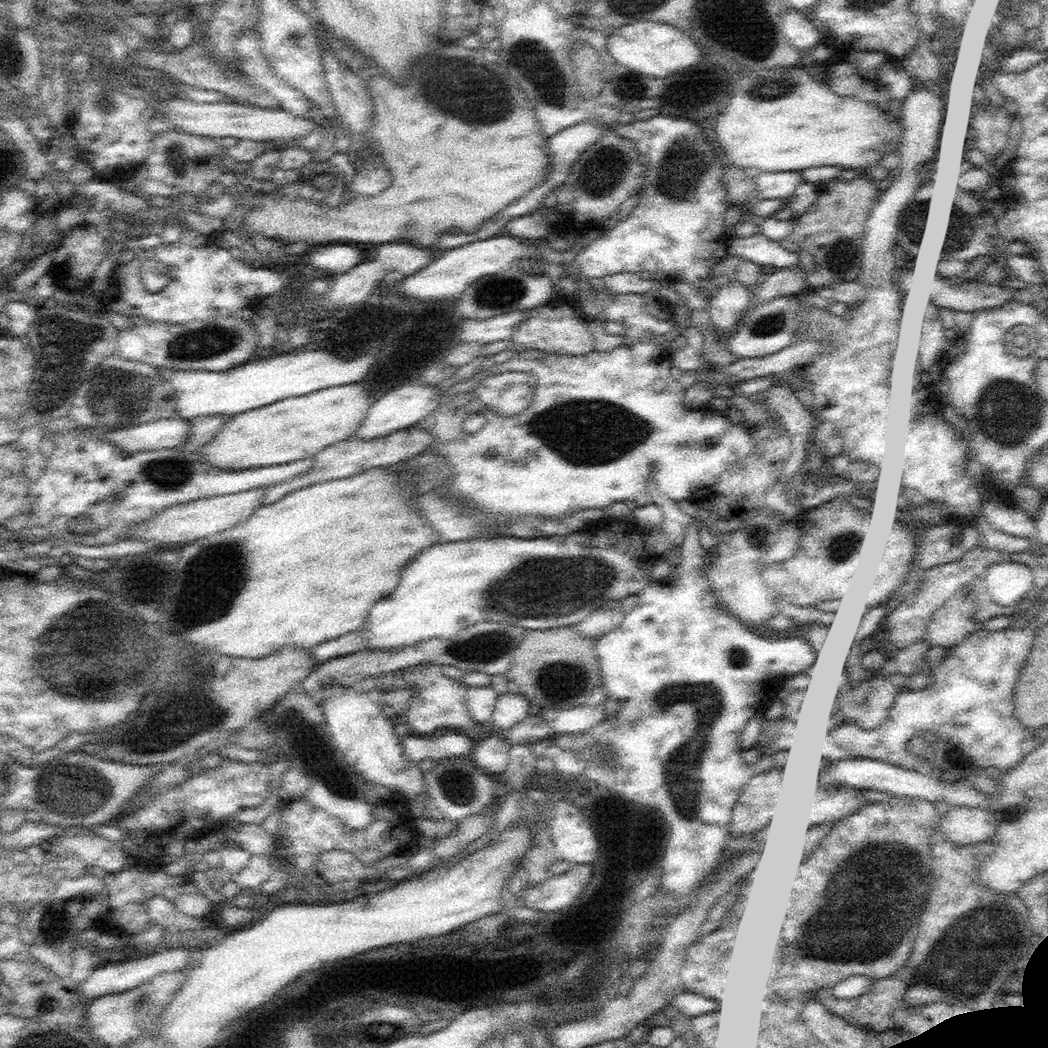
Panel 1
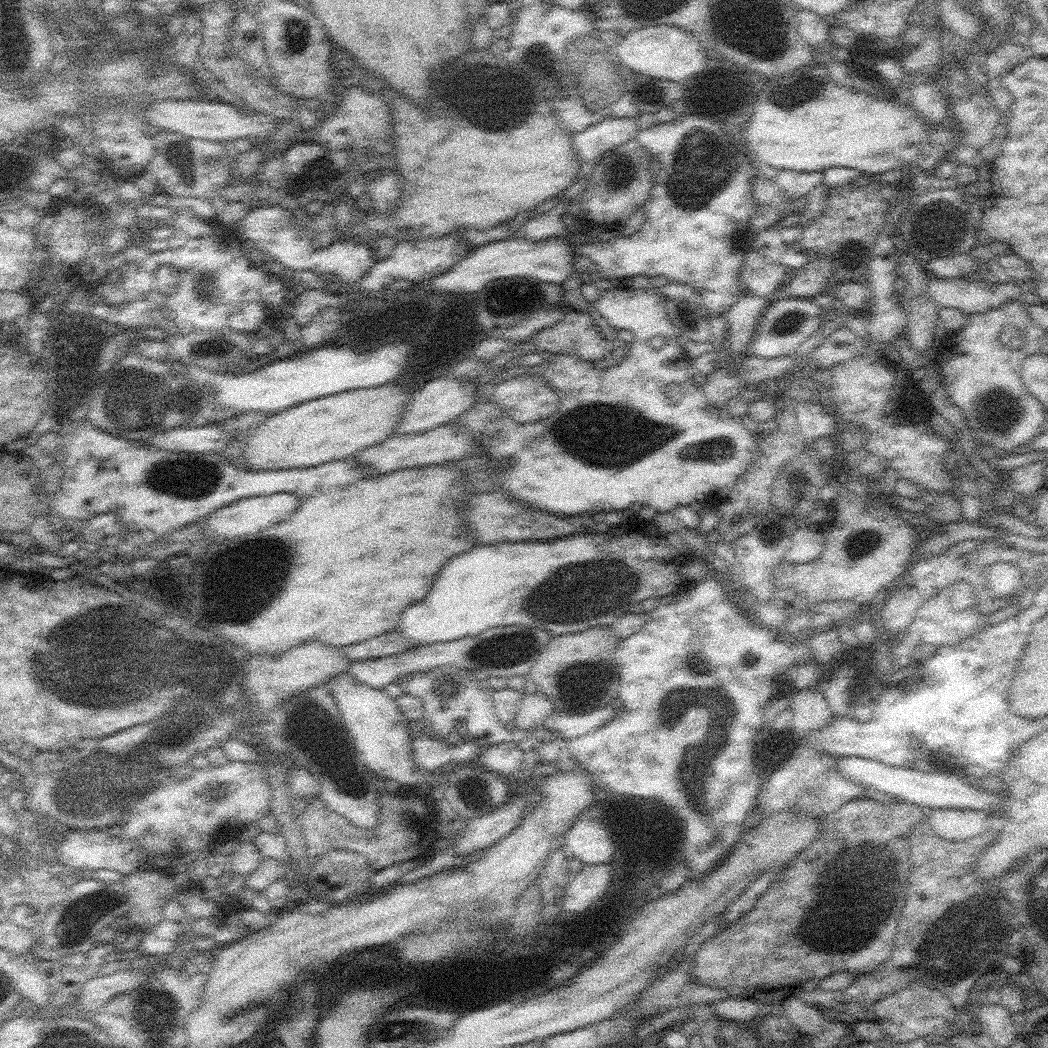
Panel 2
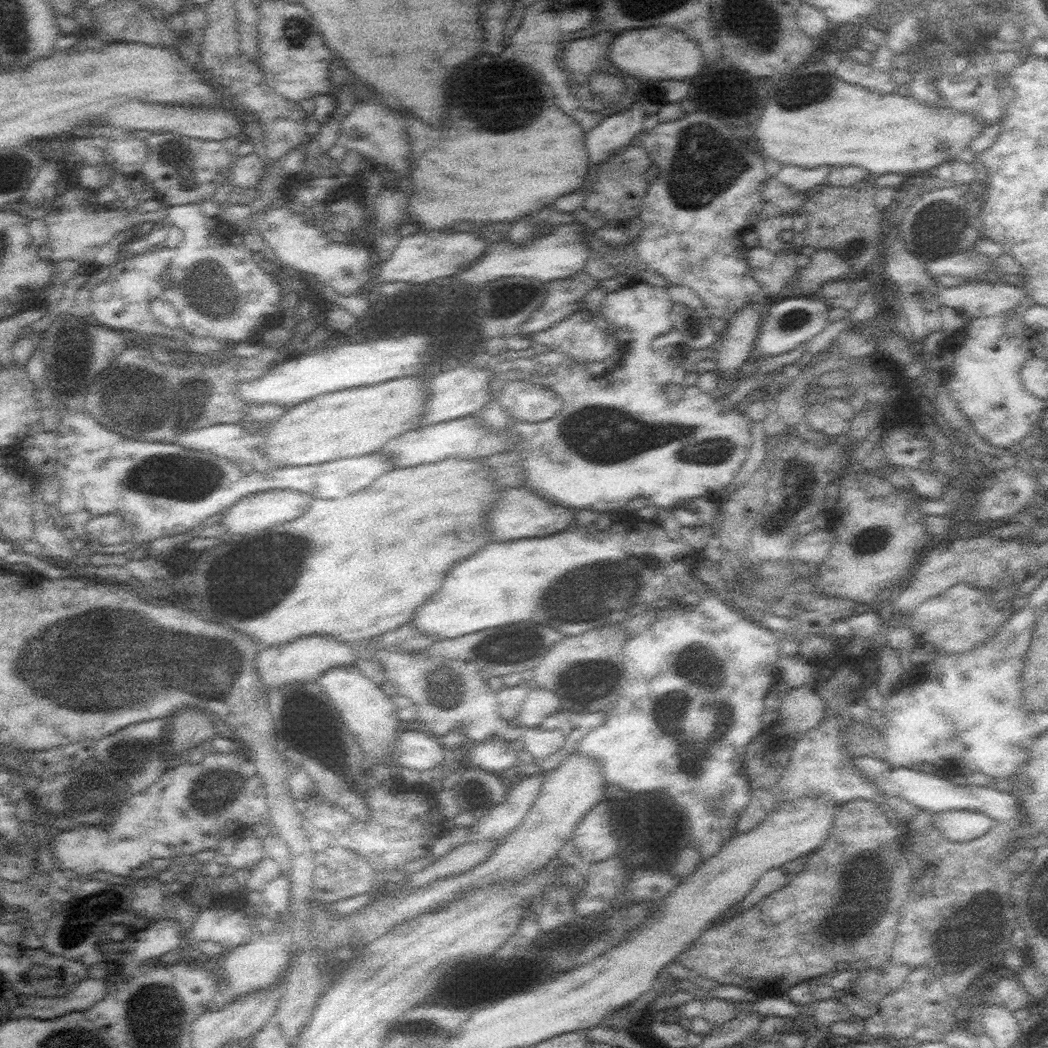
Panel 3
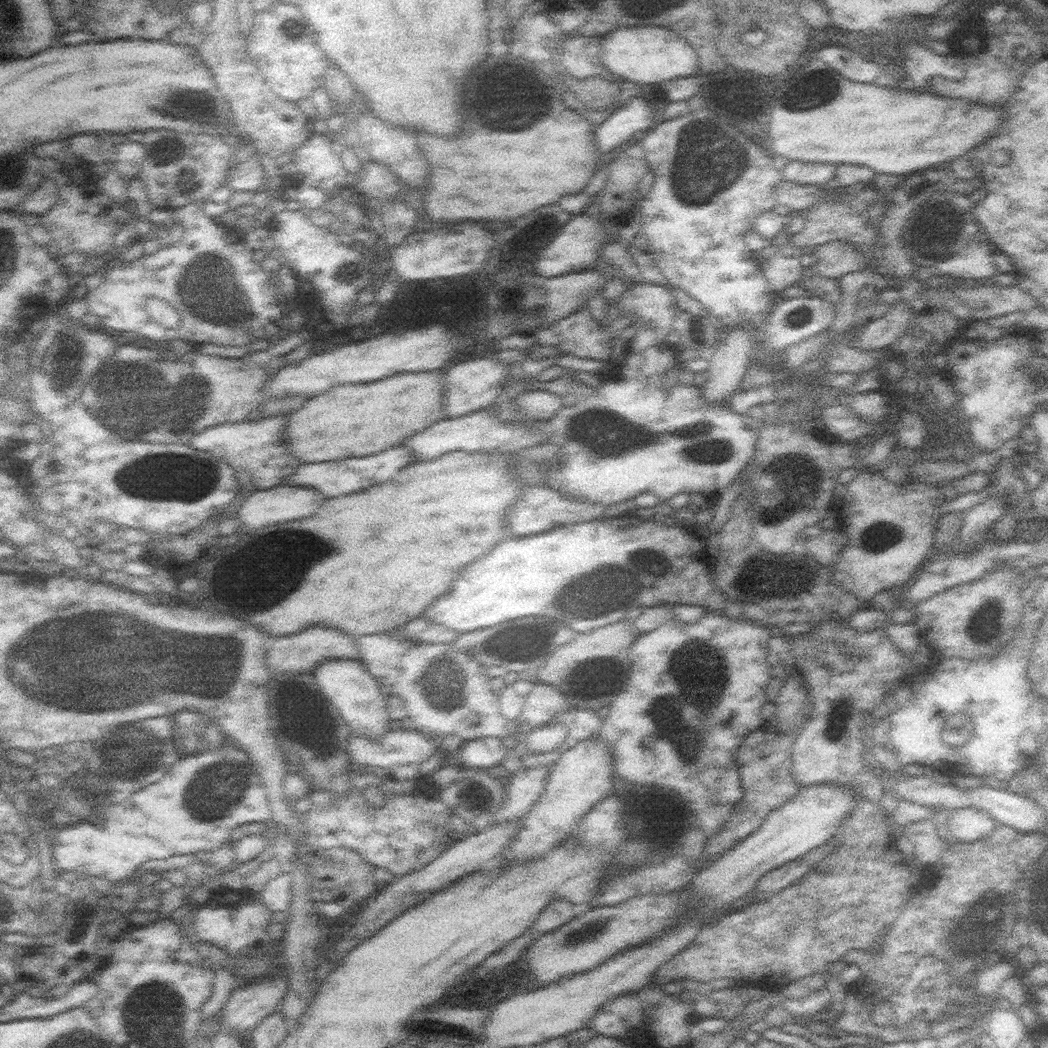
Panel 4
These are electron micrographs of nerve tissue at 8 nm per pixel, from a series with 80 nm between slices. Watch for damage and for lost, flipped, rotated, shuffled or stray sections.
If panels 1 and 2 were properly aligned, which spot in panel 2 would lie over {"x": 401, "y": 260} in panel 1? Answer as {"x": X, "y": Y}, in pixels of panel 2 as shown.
{"x": 413, "y": 263}

